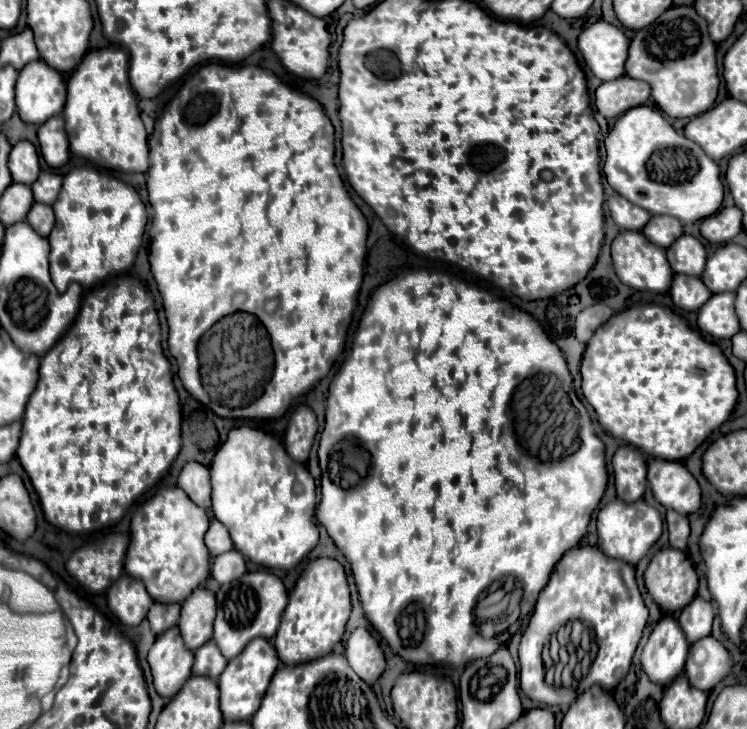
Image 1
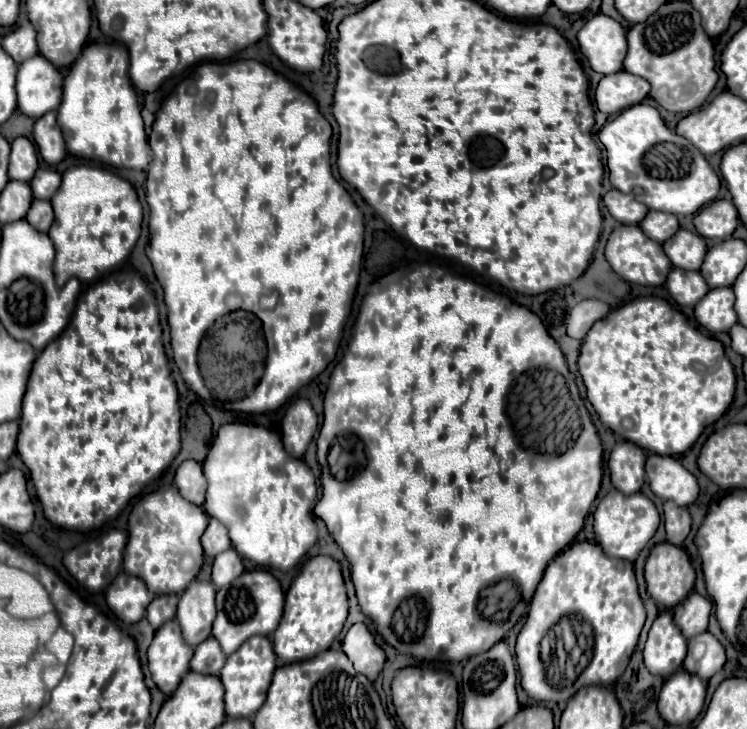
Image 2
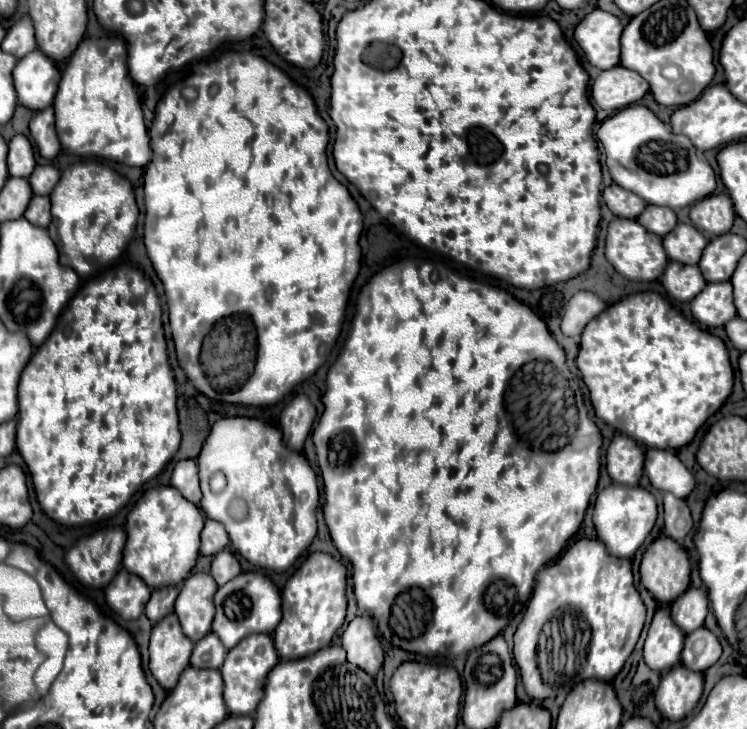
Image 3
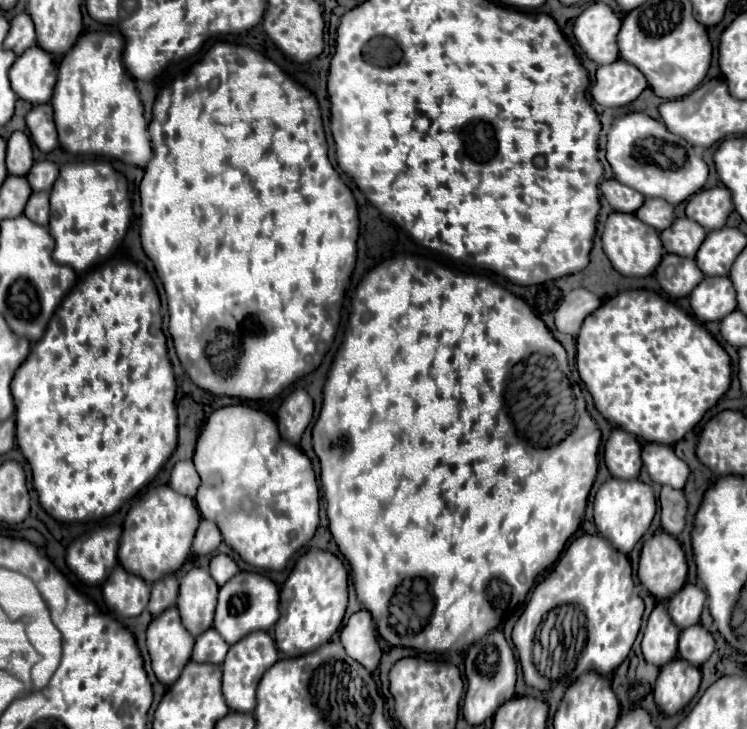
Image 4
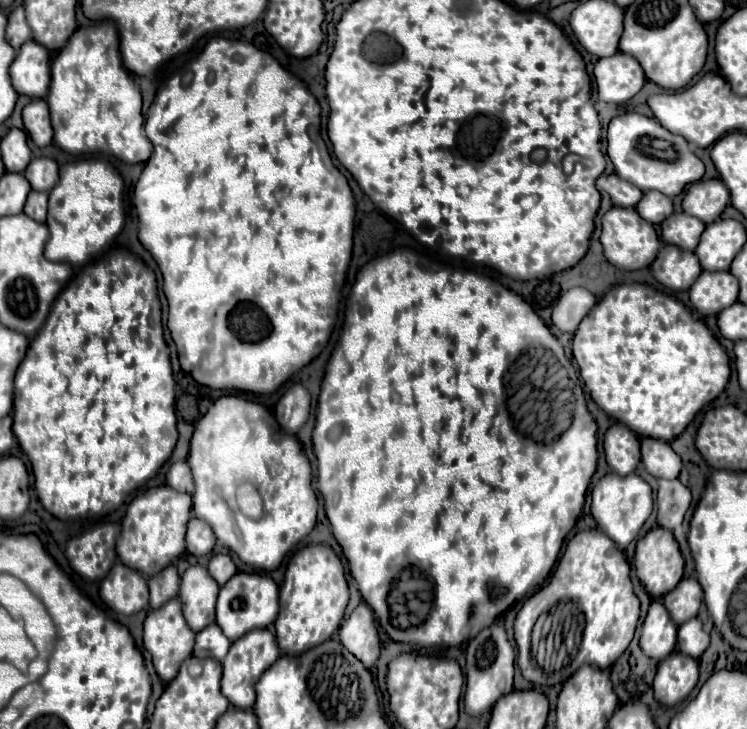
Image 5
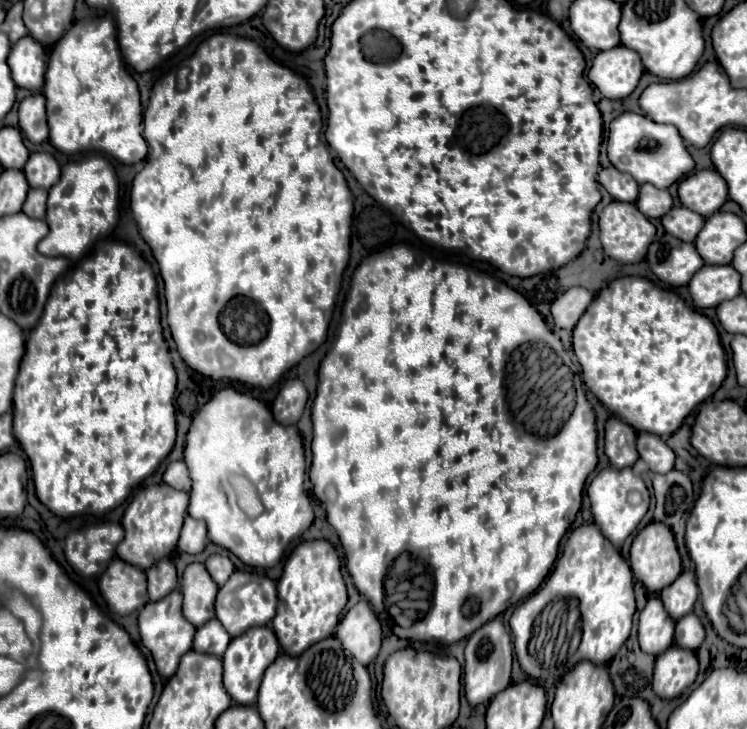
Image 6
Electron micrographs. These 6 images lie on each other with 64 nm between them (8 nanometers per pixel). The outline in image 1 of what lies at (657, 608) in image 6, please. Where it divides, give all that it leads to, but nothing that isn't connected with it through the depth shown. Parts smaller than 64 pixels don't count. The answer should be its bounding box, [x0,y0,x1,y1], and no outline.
[642,616,688,688]

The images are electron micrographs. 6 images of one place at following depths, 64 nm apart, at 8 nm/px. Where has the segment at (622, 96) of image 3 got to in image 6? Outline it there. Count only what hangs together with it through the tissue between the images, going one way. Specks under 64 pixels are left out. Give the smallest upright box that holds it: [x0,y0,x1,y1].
[588,46,644,100]

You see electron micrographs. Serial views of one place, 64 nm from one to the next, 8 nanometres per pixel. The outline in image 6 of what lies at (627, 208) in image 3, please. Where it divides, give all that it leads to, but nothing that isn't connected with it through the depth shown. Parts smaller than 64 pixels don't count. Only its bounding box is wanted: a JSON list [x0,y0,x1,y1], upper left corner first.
[598,168,638,202]

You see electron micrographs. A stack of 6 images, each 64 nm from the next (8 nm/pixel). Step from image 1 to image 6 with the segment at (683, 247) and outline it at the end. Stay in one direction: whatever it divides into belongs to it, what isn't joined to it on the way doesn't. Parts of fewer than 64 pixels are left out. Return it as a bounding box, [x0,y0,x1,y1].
[662,206,704,242]

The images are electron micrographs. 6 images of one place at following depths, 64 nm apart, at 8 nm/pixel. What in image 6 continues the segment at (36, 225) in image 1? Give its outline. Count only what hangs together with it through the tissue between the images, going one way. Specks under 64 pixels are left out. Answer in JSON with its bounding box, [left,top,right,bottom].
[22,188,48,220]

